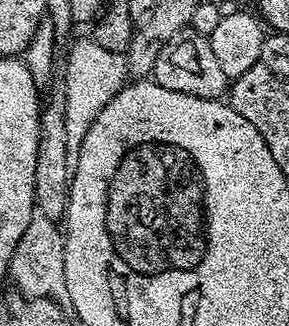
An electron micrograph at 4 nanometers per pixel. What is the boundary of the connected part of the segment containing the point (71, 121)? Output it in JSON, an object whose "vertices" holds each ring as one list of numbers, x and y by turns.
{"vertices":[[94,39,77,41,69,50,63,74,63,93,66,98,66,132,71,159,79,156,79,142,97,114,116,96,129,80,126,55,98,46]]}

